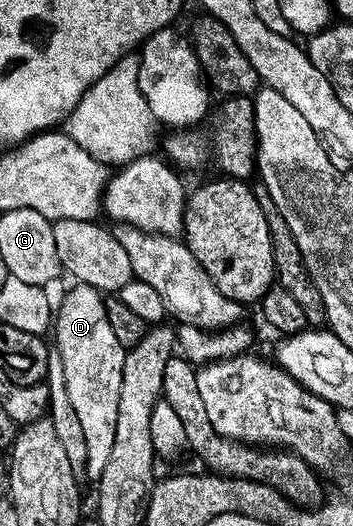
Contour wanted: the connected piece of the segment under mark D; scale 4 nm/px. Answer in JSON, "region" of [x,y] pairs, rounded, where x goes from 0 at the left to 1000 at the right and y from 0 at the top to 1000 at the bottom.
{"region":[[[210,538],[170,570],[161,582],[161,593],[156,597],[156,658],[150,650],[150,662],[161,665],[159,679],[178,692],[178,696],[195,696],[195,738],[190,741],[190,751],[198,755],[201,768],[212,776],[212,785],[224,791],[227,812],[235,814],[235,829],[244,831],[244,867],[246,892],[252,890],[258,901],[272,905],[283,901],[292,882],[303,878],[303,867],[314,859],[314,844],[323,837],[323,806],[331,797],[331,768],[337,764],[337,730],[343,728],[343,709],[348,707],[351,677],[357,673],[357,663],[343,658],[334,641],[326,639],[323,625],[314,624],[309,608],[303,608],[303,593],[297,591],[297,572],[283,559],[283,553],[275,553],[258,548],[255,542],[235,542],[229,538]]]}

